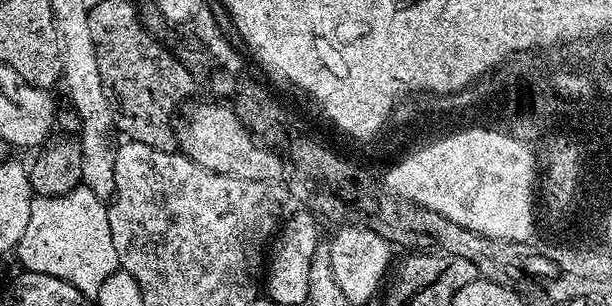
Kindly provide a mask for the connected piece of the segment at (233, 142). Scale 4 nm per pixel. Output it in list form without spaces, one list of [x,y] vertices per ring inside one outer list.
[[[218,100],[199,101],[187,109],[179,125],[179,145],[184,157],[209,171],[239,176],[241,179],[278,182],[283,176],[283,161],[275,153],[262,149],[250,129],[230,104]]]

